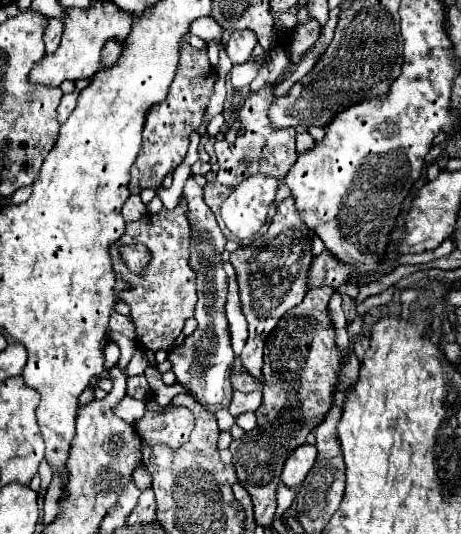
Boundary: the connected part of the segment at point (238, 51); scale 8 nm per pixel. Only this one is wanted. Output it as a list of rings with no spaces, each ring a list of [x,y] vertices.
[[[239,30],[239,32],[231,34],[231,38],[225,46],[225,52],[233,64],[243,64],[249,60],[249,56],[257,44],[259,44],[257,36],[251,30]]]

